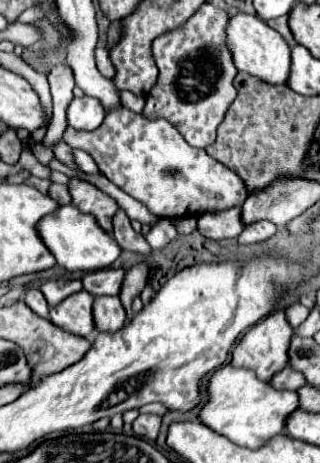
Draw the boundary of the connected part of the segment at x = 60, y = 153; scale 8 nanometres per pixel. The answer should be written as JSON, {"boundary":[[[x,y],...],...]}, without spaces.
{"boundary":[[[58,140],[52,150],[54,150],[54,156],[56,156],[58,160],[62,160],[64,164],[68,164],[70,168],[76,168],[76,164],[74,164],[74,160],[72,160],[72,150],[68,148],[68,144],[66,144],[64,140]]]}

